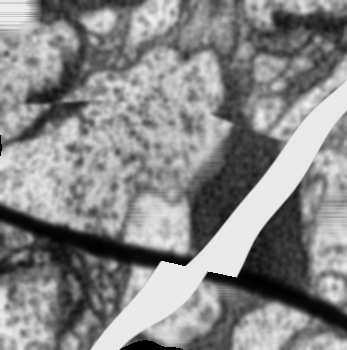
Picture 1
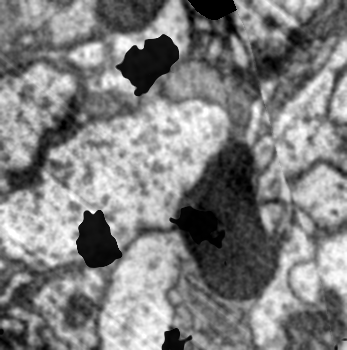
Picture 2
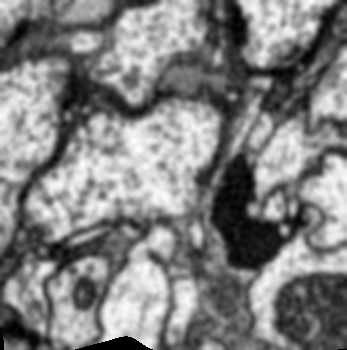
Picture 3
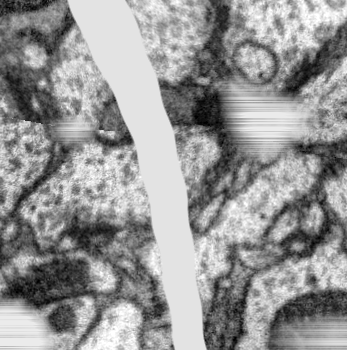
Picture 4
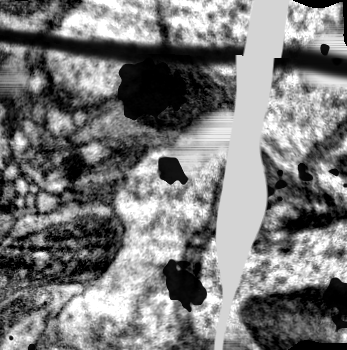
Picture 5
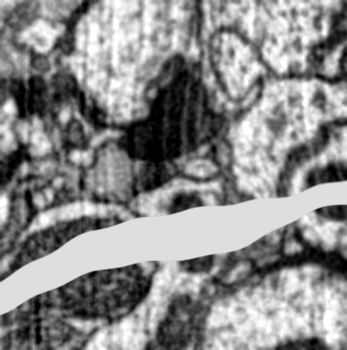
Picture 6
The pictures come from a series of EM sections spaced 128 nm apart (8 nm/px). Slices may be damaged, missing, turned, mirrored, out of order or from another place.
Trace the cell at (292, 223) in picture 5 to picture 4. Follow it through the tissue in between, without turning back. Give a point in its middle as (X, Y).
(287, 226)

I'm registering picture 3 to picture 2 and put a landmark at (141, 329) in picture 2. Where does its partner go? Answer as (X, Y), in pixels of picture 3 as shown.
(146, 306)

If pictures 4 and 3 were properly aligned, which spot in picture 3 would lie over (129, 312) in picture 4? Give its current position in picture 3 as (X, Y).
(143, 291)

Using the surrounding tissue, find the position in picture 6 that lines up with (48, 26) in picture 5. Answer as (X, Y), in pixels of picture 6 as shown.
(88, 6)

